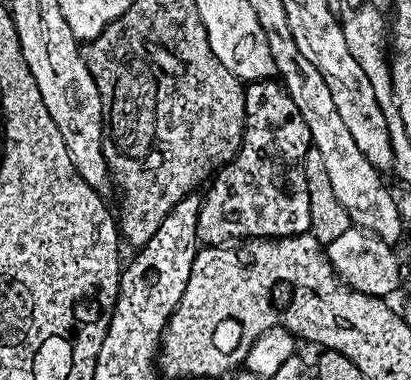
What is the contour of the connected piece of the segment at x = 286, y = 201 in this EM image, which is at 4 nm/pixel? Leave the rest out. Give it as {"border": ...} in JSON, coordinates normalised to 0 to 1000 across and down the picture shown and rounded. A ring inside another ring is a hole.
{"border":[[[623,205],[599,218],[591,250],[603,324],[650,321],[650,405],[620,384],[584,392],[545,447],[511,471],[484,547],[484,634],[504,647],[540,647],[564,632],[708,626],[754,600],[737,450],[745,400],[762,384],[752,337],[686,213]]]}

